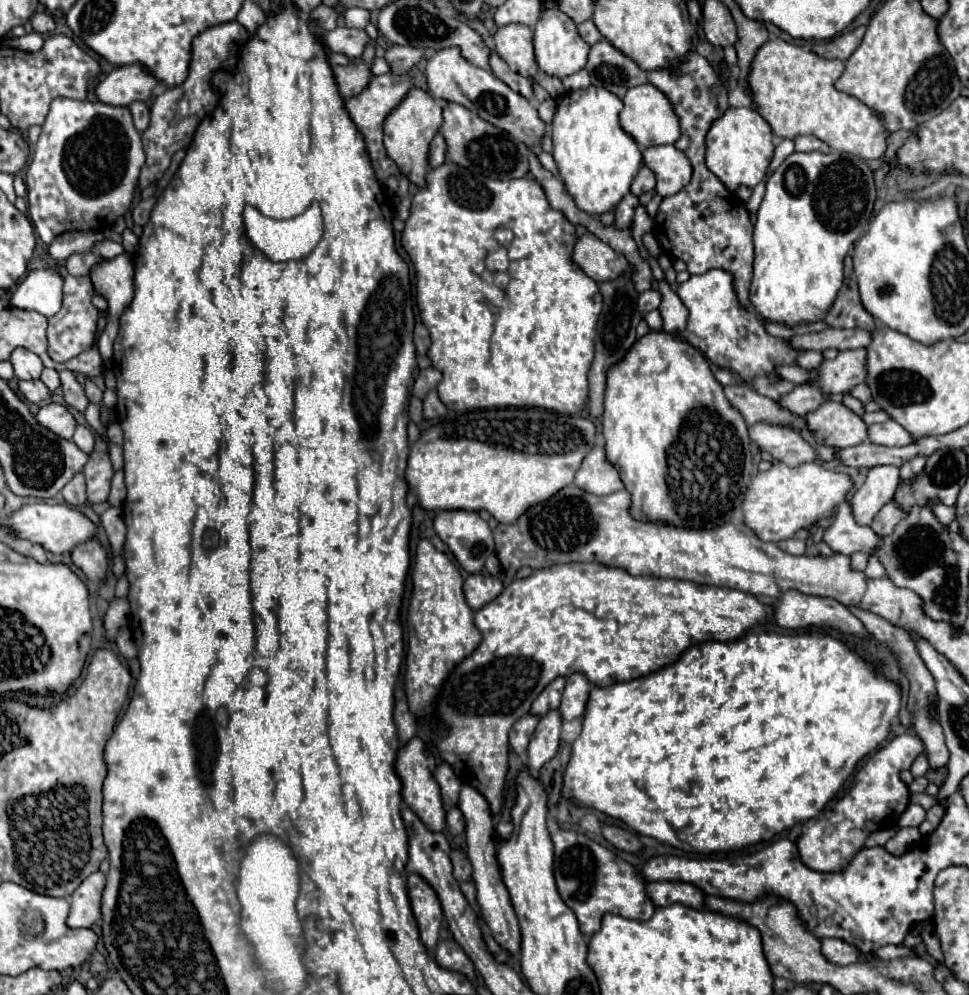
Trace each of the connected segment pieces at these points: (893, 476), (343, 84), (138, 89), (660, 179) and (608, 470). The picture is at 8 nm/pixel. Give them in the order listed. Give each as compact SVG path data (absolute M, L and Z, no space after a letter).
M875 465L867 471L863 487L853 495L851 511L857 523L869 525L873 515L893 497L899 483L899 467Z
M369 23L365 27L365 31L371 37L371 45L367 45L363 57L349 67L341 67L335 65L335 79L339 85L339 91L345 99L351 99L355 95L359 95L363 89L367 89L369 81L371 81L371 67L373 67L373 59L375 59L375 39L377 39L377 27L373 23Z
M125 65L107 73L95 87L95 95L107 105L129 105L131 101L147 101L157 81L141 65Z
M655 145L643 151L645 165L651 165L651 171L657 177L657 193L661 197L675 195L689 181L693 167L685 153L681 153L675 145Z
M595 447L585 459L575 475L575 485L593 495L611 495L623 491L623 481L613 463L607 461L605 449Z

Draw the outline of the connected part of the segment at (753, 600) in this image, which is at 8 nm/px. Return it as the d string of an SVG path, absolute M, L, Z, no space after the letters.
M569 563L569 565L551 565L545 569L537 569L533 571L533 575L529 575L527 579L515 579L511 585L507 585L503 589L503 593L491 601L489 605L485 605L483 609L479 609L475 613L475 627L481 631L483 641L481 645L473 651L473 655L469 655L463 663L459 663L455 667L455 671L449 675L449 679L443 685L441 697L437 699L435 705L435 715L437 719L447 727L447 735L445 739L439 739L439 751L441 757L455 769L457 777L475 787L477 791L481 791L487 801L491 803L493 813L497 813L501 809L501 793L503 793L503 783L505 783L505 773L507 773L507 753L509 753L509 731L513 727L513 723L531 709L531 703L535 701L535 697L559 675L567 677L571 671L569 669L579 669L587 675L587 679L599 687L607 687L619 681L633 681L639 677L645 677L649 673L655 673L667 665L673 665L691 645L697 645L701 641L735 641L739 637L743 637L751 627L765 623L769 617L773 617L773 607L761 603L757 597L743 593L743 591L735 591L735 589L725 589L725 587L705 587L705 585L697 585L691 581L677 581L677 579L655 579L655 577L633 577L629 575L625 569L621 567L607 567L601 563Z

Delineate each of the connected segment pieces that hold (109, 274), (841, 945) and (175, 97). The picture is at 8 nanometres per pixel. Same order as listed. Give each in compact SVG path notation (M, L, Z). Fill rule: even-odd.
M127 253L103 259L91 267L95 293L107 299L108 322L98 339L98 349L105 365L113 362L113 345L119 330L119 315L133 297L133 261Z
M821 939L821 951L827 957L827 961L835 965L849 965L859 959L859 951L839 939Z
M231 21L231 23L209 27L193 39L189 75L187 75L185 83L179 87L173 87L173 89L165 89L151 103L151 121L149 121L149 127L141 133L147 161L145 161L139 181L137 181L139 189L145 189L145 187L153 185L155 181L159 181L163 177L165 169L169 167L173 153L191 145L197 125L201 123L201 119L207 113L211 113L211 109L215 109L215 105L219 101L217 93L211 89L211 73L221 67L233 69L235 61L237 61L237 47L243 41L247 41L247 37L249 37L247 29L243 25L239 25L237 21Z

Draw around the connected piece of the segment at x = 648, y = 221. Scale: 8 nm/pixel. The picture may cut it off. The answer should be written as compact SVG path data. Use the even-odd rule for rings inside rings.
M639 205L635 209L634 221L632 226L632 236L637 243L640 255L648 262L649 254L644 248L642 243L642 238L645 233L651 232L653 230L654 221L648 216L646 207Z

